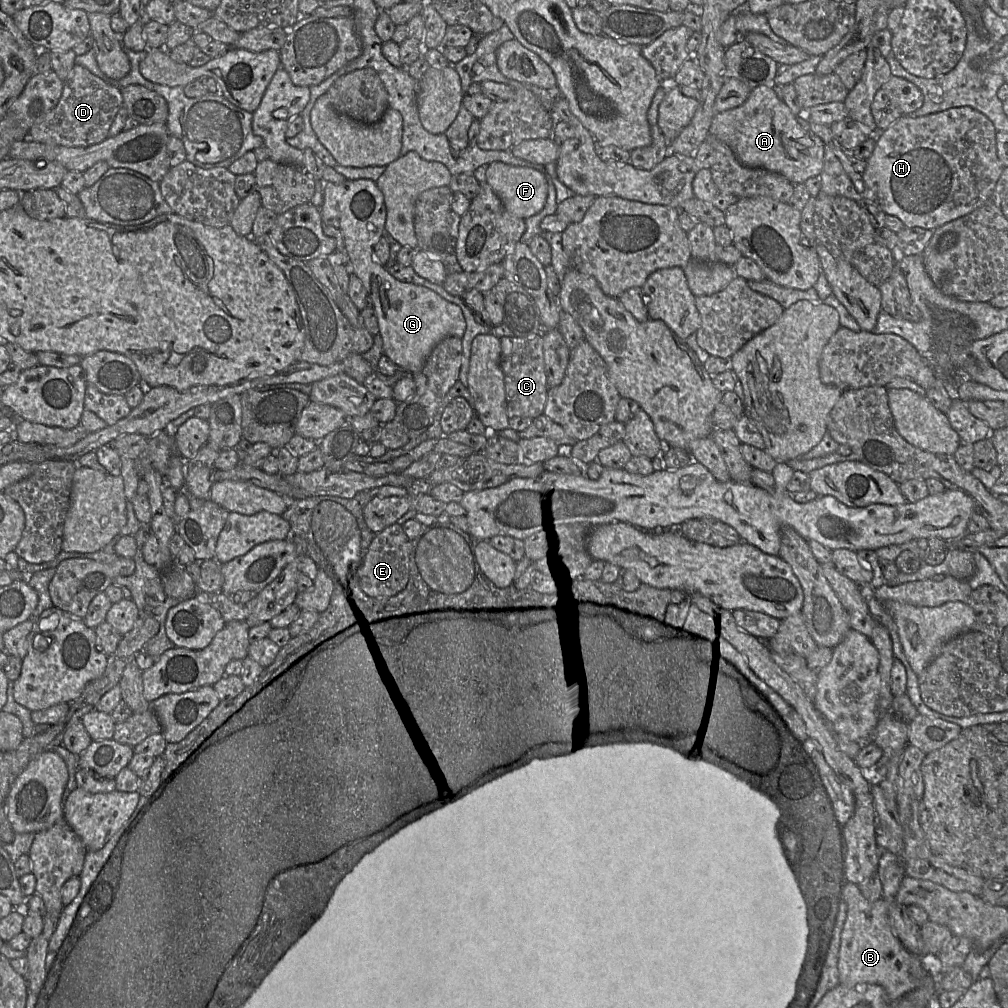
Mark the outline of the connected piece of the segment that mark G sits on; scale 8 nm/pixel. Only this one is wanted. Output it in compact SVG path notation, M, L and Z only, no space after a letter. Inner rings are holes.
M369 179L347 180L341 184L323 182L324 203L320 207L323 223L338 228L344 239L344 246L350 260L350 272L354 272L367 290L377 313L379 333L383 339L383 351L398 367L409 374L422 370L435 346L446 337L463 338L466 320L461 308L445 300L433 290L394 278L385 265L374 255L374 248L385 230L386 207L384 195L376 182Z

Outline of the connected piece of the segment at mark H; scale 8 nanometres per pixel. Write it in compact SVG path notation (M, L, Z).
M969 106L950 108L924 116L904 116L877 135L876 146L862 173L863 198L885 214L898 217L906 227L936 228L963 217L983 205L993 193L1003 171L996 146L994 124Z

